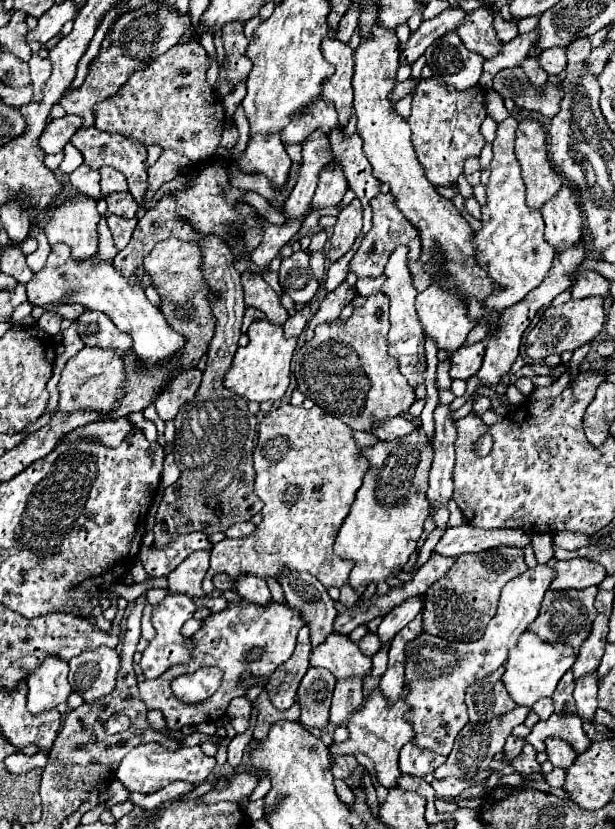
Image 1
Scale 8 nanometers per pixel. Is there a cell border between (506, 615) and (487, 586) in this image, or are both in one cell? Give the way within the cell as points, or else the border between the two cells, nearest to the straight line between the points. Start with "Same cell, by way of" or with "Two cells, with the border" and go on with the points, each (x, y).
Two cells, with the border (459, 642), (473, 642), (483, 638), (487, 625), (497, 614), (503, 587), (512, 578), (525, 573), (528, 568)

